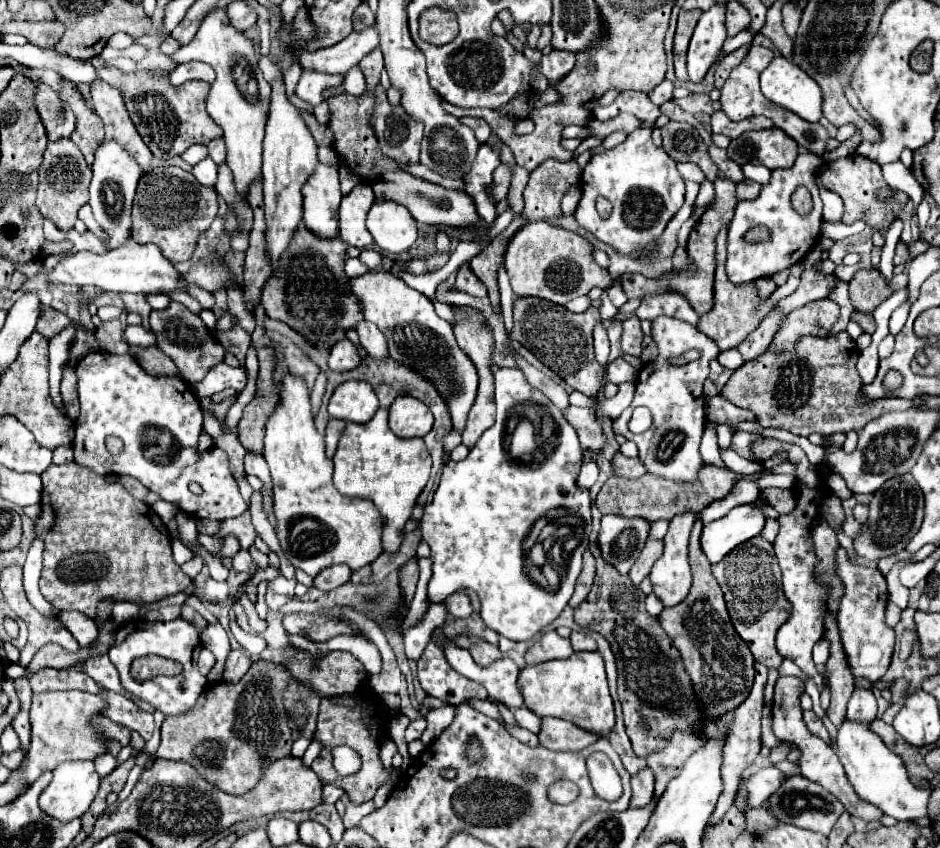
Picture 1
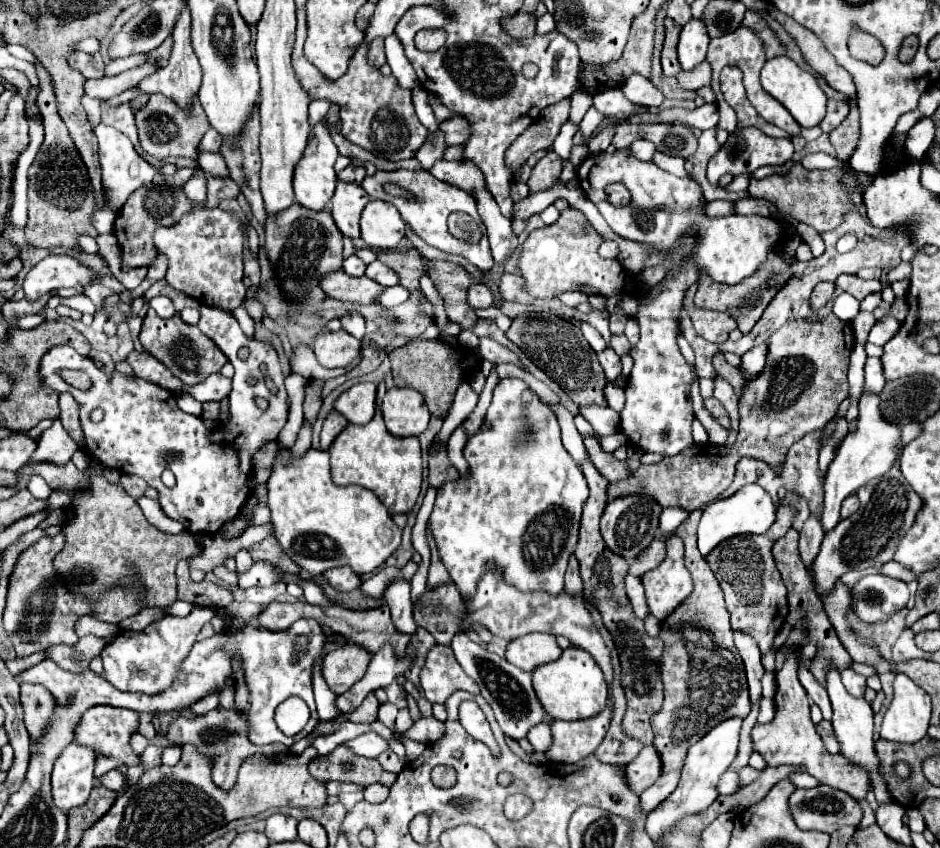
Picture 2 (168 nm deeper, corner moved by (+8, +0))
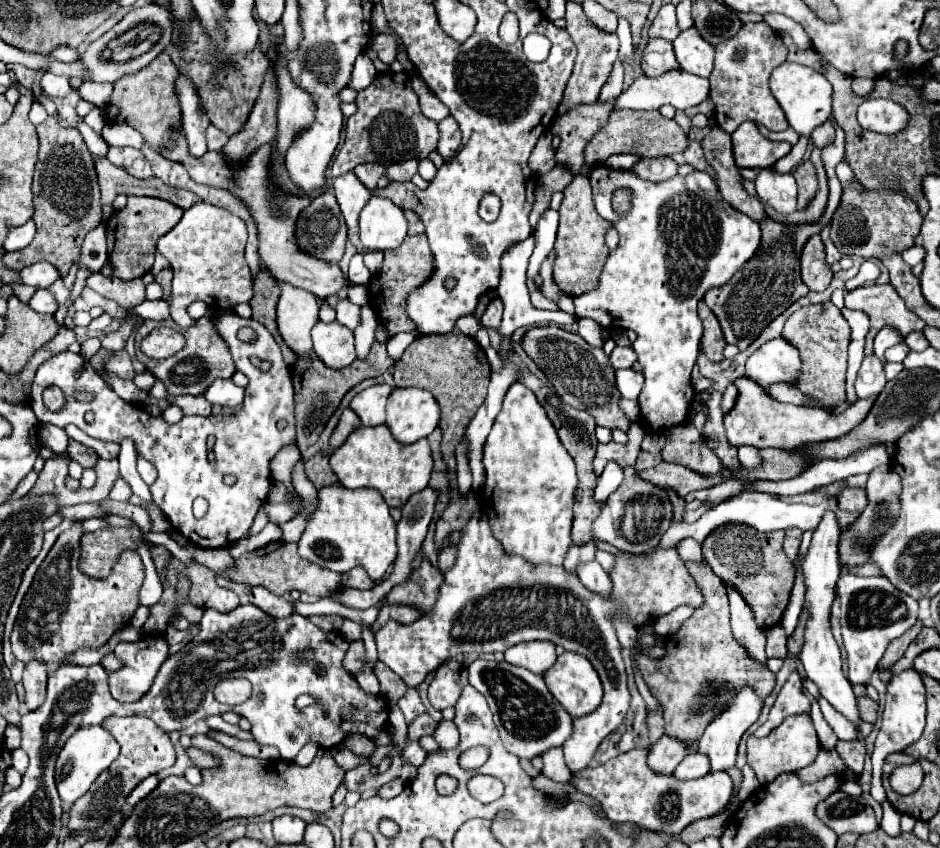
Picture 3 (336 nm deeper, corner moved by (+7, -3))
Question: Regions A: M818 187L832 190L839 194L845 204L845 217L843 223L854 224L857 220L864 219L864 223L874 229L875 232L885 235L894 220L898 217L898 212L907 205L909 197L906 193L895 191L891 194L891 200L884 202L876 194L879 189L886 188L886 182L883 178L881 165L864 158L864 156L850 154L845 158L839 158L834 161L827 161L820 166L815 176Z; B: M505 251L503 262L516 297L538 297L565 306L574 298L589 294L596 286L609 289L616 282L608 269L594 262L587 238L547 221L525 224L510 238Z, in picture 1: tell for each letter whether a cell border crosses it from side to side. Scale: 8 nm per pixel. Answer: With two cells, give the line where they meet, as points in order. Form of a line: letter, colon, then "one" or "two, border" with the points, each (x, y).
A: one
B: one

